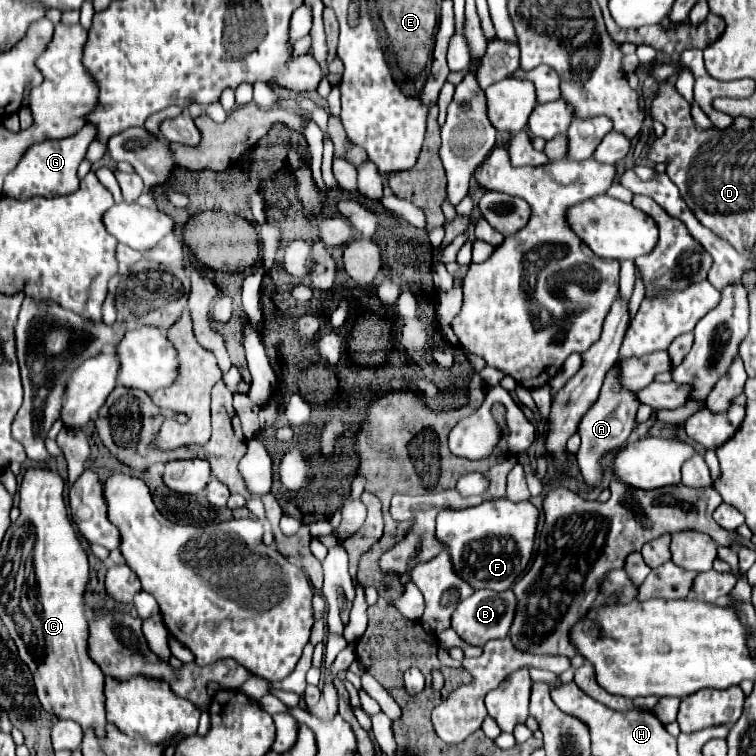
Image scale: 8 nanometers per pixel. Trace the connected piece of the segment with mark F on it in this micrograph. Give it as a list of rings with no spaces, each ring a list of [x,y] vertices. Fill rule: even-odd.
[[[507,498],[499,500],[485,500],[479,506],[465,508],[465,510],[443,510],[437,516],[437,540],[445,544],[453,570],[459,578],[463,578],[473,590],[493,590],[493,592],[505,592],[513,586],[513,582],[523,574],[527,568],[531,554],[533,554],[533,538],[535,538],[535,526],[537,526],[539,510],[531,502],[511,502]]]

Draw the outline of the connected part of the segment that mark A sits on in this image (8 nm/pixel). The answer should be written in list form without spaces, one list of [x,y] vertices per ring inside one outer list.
[[[609,370],[603,390],[595,402],[595,406],[591,406],[585,416],[579,422],[579,436],[581,436],[581,446],[577,450],[577,462],[581,468],[581,474],[585,478],[587,484],[597,486],[601,482],[601,456],[623,446],[631,434],[631,430],[635,428],[635,412],[639,408],[639,402],[635,402],[635,394],[629,390],[619,390],[619,382],[617,382],[617,370]]]

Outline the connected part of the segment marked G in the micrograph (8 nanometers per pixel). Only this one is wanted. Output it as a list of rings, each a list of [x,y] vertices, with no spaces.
[[[83,126],[77,134],[63,138],[63,140],[49,140],[49,142],[39,142],[27,150],[27,154],[21,158],[15,170],[11,170],[5,178],[5,196],[13,196],[19,200],[31,198],[31,196],[43,196],[43,198],[55,198],[55,196],[67,196],[73,194],[79,188],[79,178],[77,178],[77,168],[81,160],[85,158],[87,146],[91,144],[95,136],[93,126]]]

